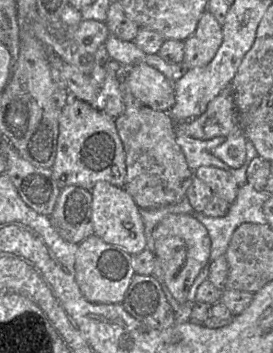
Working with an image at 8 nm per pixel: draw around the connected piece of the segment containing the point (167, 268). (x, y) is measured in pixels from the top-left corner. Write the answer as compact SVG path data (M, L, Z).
M169 214L156 225L153 240L165 284L178 303L187 302L189 289L210 256L211 242L206 228L188 214Z

